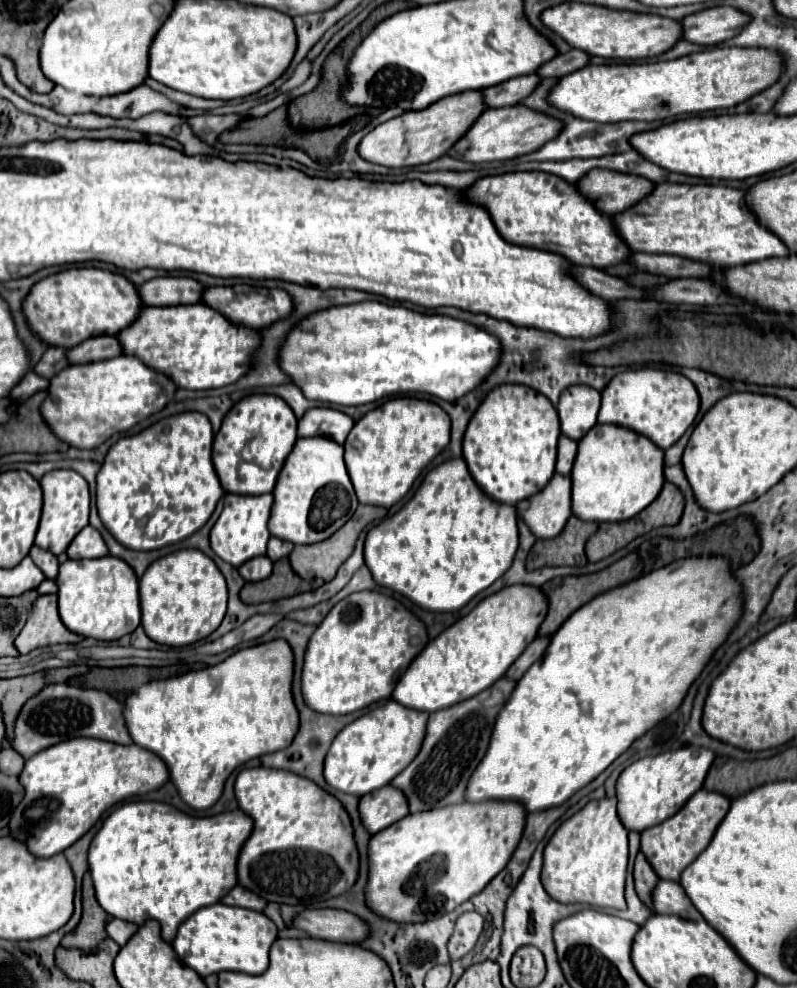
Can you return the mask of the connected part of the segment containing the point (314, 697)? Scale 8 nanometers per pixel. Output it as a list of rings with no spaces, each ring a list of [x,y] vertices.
[[[359,591],[351,593],[343,601],[339,601],[323,623],[313,633],[303,665],[303,695],[313,711],[329,713],[329,715],[345,715],[357,709],[363,709],[379,699],[389,699],[397,679],[407,671],[411,661],[425,649],[429,637],[425,623],[413,615],[403,603],[397,599],[377,593],[377,591]]]

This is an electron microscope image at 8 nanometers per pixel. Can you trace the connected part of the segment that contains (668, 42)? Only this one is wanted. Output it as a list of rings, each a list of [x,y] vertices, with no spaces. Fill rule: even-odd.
[[[565,1],[557,7],[549,7],[545,11],[543,23],[561,35],[571,47],[581,49],[589,55],[609,57],[609,59],[649,59],[669,51],[683,37],[681,21],[649,15],[649,13],[633,13],[633,11],[613,11],[601,5]]]

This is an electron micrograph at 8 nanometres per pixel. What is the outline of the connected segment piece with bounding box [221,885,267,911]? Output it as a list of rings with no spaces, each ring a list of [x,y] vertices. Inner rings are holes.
[[[241,885],[233,887],[233,889],[221,899],[221,903],[225,903],[225,905],[237,905],[237,907],[253,909],[253,911],[263,911],[265,905],[267,905],[265,899],[257,897],[253,891],[245,889],[245,887],[241,887]]]

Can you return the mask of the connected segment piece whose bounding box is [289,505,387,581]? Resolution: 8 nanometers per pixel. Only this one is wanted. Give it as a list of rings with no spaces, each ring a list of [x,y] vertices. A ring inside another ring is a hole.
[[[359,505],[355,515],[345,523],[345,527],[341,527],[339,531],[335,531],[331,535],[331,539],[325,539],[321,543],[315,543],[315,545],[295,545],[295,549],[291,551],[289,555],[289,561],[291,561],[291,567],[293,571],[307,579],[307,575],[313,573],[313,577],[321,577],[323,581],[331,581],[339,569],[339,565],[353,553],[353,547],[355,547],[355,541],[359,537],[359,533],[363,531],[363,527],[367,527],[371,521],[375,519],[383,519],[387,515],[387,509],[383,507],[373,507],[373,505]]]

